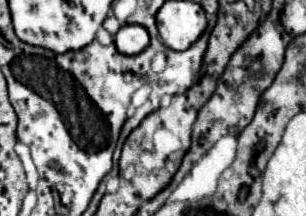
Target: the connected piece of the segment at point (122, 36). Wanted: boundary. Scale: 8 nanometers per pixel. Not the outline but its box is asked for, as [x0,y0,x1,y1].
[115,25,149,55]

